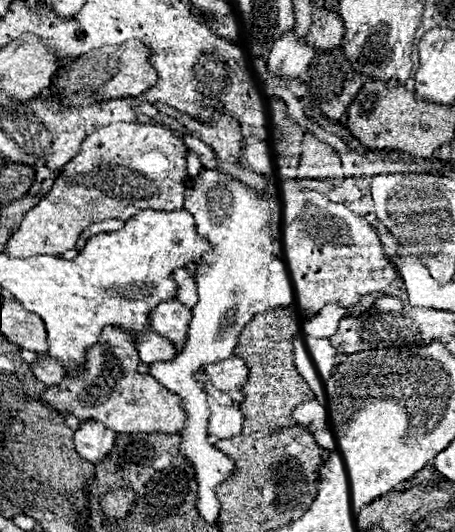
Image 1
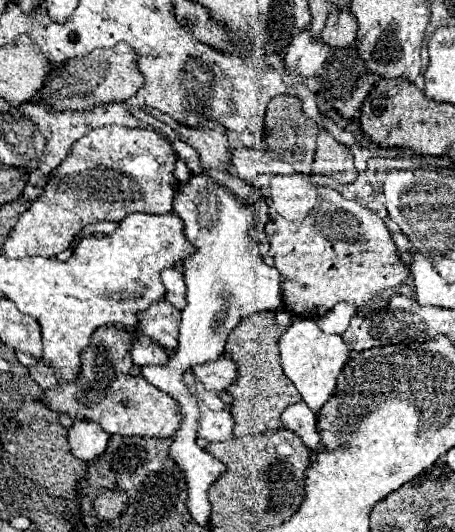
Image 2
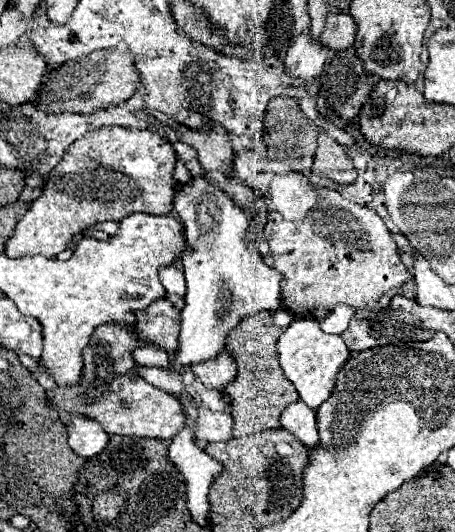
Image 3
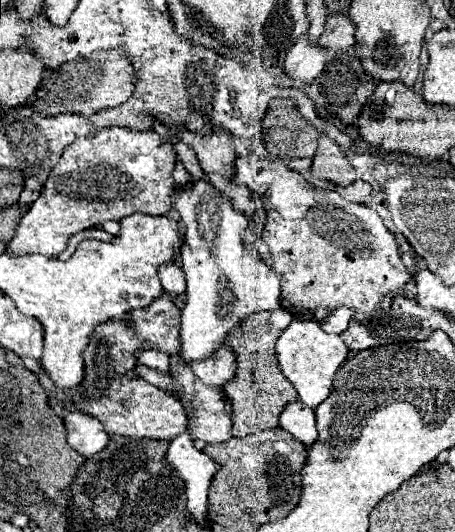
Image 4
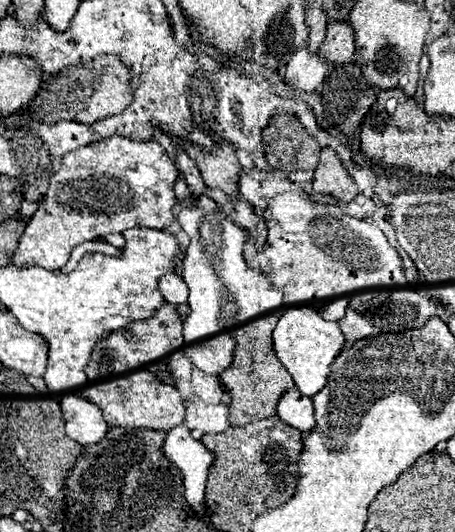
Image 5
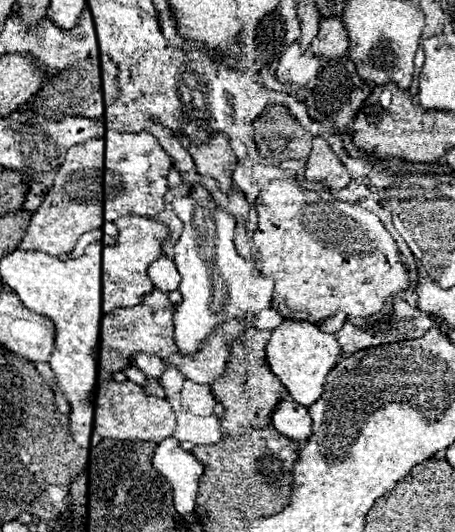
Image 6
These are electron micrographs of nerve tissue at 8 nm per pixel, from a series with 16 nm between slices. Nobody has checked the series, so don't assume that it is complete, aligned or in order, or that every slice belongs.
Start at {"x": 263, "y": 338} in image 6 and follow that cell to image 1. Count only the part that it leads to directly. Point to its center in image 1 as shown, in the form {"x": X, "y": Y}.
{"x": 272, "y": 392}

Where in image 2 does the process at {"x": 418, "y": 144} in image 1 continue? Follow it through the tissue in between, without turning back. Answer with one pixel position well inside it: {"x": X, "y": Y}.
{"x": 396, "y": 114}

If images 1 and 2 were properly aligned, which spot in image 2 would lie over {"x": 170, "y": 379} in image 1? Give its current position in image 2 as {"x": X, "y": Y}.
{"x": 161, "y": 382}

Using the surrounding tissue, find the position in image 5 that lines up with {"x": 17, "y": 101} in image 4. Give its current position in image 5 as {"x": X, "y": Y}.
{"x": 18, "y": 106}

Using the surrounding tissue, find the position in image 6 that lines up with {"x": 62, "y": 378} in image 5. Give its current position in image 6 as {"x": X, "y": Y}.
{"x": 68, "y": 362}

